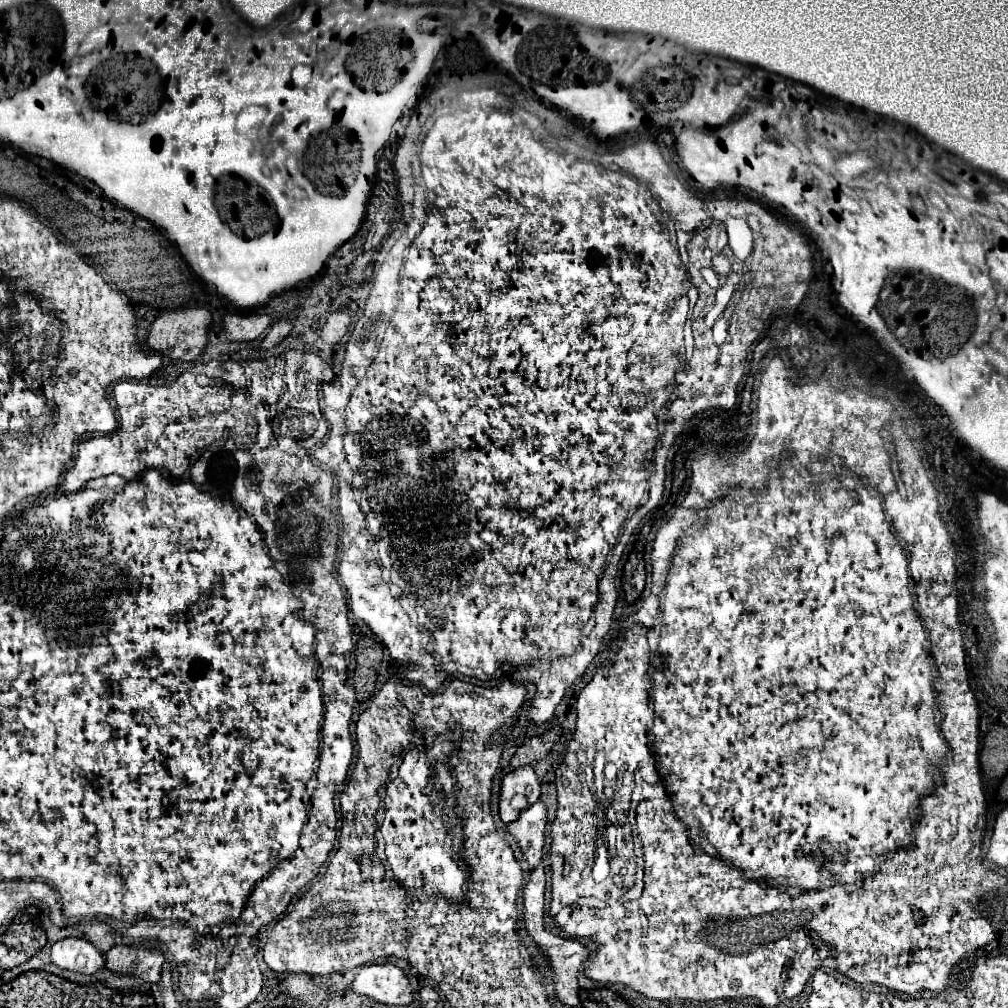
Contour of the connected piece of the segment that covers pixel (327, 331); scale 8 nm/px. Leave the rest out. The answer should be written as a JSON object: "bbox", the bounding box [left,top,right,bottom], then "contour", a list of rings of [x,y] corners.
{"bbox":[323,311,351,347],"contour":[[[343,311],[333,313],[327,327],[323,329],[323,341],[329,343],[331,347],[335,347],[337,343],[341,343],[341,339],[349,331],[349,325],[351,325],[351,315],[349,313],[343,313]]]}

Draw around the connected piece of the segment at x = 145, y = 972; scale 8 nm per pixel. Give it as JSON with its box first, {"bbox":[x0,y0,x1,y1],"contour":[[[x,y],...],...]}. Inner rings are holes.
{"bbox":[105,945,163,983],"contour":[[[115,945],[105,953],[105,967],[113,973],[123,973],[129,977],[141,977],[149,983],[159,983],[163,955],[159,951],[137,949]]]}

